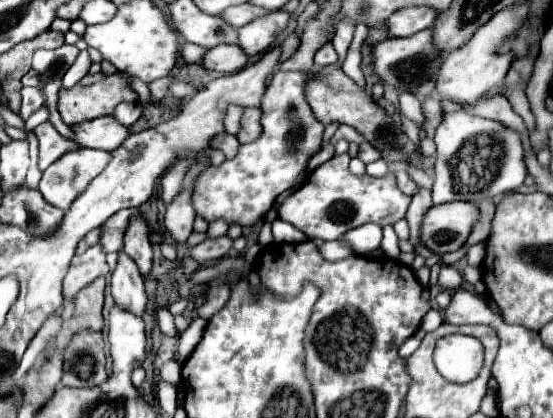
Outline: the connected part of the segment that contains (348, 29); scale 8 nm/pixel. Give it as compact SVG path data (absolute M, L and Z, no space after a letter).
M341 20L341 22L337 24L337 32L335 32L331 44L333 44L335 52L339 54L339 64L343 64L343 60L345 60L345 56L347 56L347 48L349 48L349 44L351 44L351 40L353 40L353 34L355 34L355 24L353 24L353 22Z

